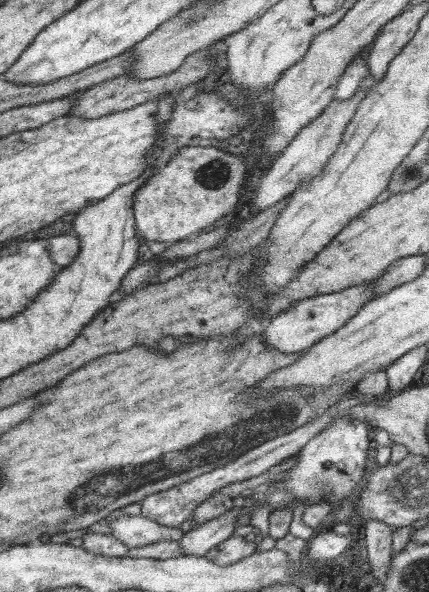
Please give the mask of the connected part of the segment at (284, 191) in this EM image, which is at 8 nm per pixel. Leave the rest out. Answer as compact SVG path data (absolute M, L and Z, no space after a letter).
M367 73L361 81L358 91L347 100L331 101L321 114L309 123L303 126L293 138L293 142L281 152L279 158L270 164L271 168L267 170L267 174L261 180L261 185L257 190L257 194L251 200L253 207L256 207L258 212L263 212L265 208L271 208L275 204L279 204L282 198L290 196L299 186L311 181L313 177L319 175L323 170L323 166L333 156L342 140L342 134L350 119L357 110L357 105L363 97L370 91L376 80L373 73Z

